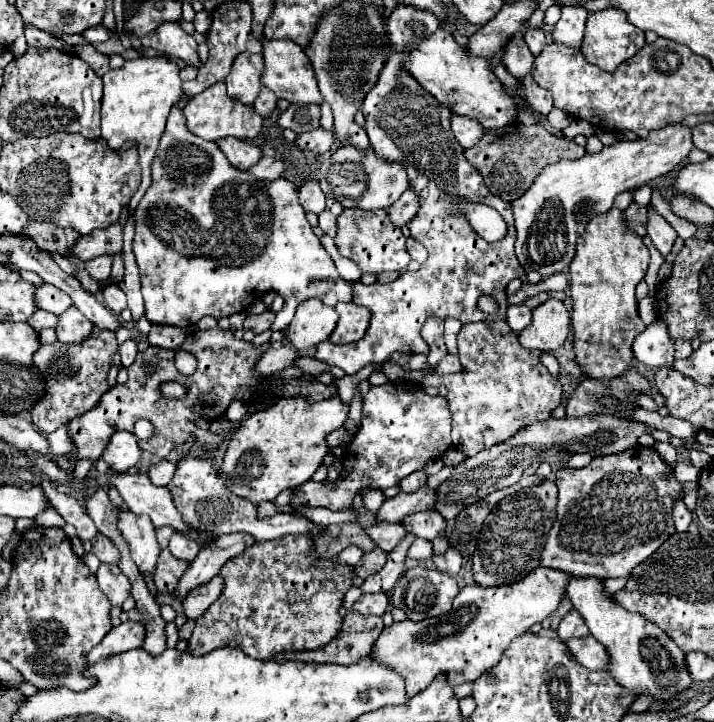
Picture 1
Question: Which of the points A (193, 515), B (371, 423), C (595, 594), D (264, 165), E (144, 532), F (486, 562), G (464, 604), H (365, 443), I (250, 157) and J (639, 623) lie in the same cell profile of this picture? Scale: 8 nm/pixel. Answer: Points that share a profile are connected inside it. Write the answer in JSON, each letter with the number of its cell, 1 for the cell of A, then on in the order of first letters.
{"A":1,"B":2,"C":3,"D":4,"E":5,"F":6,"G":7,"H":2,"I":8,"J":3}

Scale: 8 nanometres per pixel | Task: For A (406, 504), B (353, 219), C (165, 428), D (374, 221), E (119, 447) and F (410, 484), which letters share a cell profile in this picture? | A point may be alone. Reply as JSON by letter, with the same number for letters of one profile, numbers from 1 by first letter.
{"A":1,"B":2,"C":3,"D":2,"E":4,"F":5}

